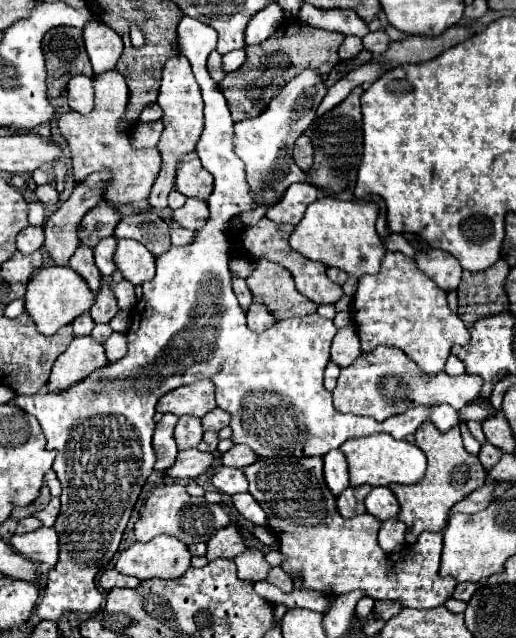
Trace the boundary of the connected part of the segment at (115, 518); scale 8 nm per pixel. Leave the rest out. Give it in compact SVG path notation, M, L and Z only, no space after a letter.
M184 16L178 26L178 46L180 54L184 54L192 66L192 72L198 80L204 98L204 132L196 144L198 158L202 166L214 176L214 192L208 198L210 220L196 234L194 244L190 246L172 246L164 256L156 258L156 276L150 282L144 282L144 296L136 304L136 312L132 314L132 326L126 334L128 338L128 354L108 364L106 368L96 370L88 380L72 386L60 394L38 392L34 396L18 396L16 406L34 414L42 426L42 432L48 440L48 448L58 450L60 454L54 460L52 470L62 484L62 510L56 520L56 530L60 536L60 560L54 570L48 574L48 588L42 596L42 602L36 608L36 614L42 620L58 622L66 612L78 614L94 614L98 612L104 596L96 588L96 574L112 560L118 550L122 532L128 524L132 508L138 500L138 494L146 482L146 478L154 470L154 449L152 436L154 432L154 408L160 396L166 392L196 382L200 378L212 380L215 386L217 407L230 414L232 442L246 444L260 458L276 458L276 456L324 456L332 448L340 448L350 438L370 436L378 432L386 432L396 440L404 440L408 434L414 434L416 428L430 420L438 430L446 432L456 420L456 410L448 404L438 404L430 408L412 408L412 412L392 416L384 422L376 422L372 418L340 414L332 406L332 394L324 388L322 376L324 368L330 360L330 344L336 334L336 326L330 319L322 318L317 312L310 316L296 316L278 320L268 330L256 334L246 326L246 312L240 308L236 294L230 282L230 228L228 222L232 216L242 214L252 208L252 198L248 192L244 164L232 152L232 116L228 112L226 100L214 80L206 70L206 58L216 48L218 34L212 26L202 24L200 20Z

